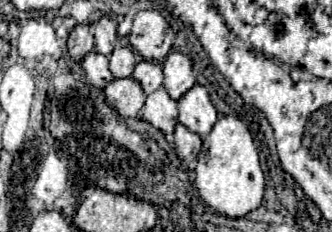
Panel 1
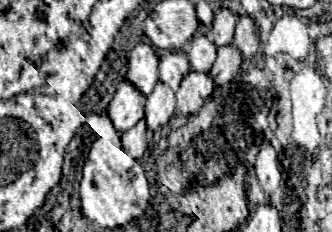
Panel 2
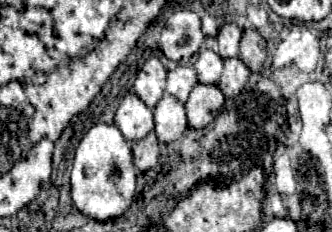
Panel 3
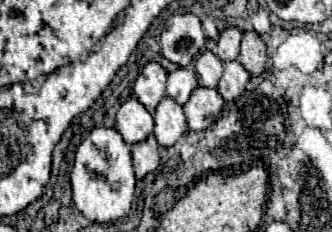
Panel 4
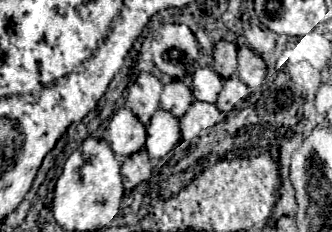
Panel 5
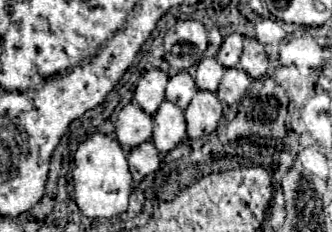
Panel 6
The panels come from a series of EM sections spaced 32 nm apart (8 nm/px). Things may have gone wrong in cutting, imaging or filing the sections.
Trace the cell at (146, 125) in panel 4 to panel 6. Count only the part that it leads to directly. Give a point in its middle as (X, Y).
(134, 125)

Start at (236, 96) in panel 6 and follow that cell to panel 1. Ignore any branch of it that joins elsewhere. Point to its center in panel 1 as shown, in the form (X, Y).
(95, 66)

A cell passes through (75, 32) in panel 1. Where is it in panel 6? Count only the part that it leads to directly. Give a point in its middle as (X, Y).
(254, 61)

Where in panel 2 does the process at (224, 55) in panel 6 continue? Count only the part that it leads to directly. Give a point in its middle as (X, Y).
(225, 20)

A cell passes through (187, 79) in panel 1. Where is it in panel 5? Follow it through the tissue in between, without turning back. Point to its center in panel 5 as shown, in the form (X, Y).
(143, 97)

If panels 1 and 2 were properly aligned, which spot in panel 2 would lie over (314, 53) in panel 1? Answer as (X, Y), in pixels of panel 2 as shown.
(9, 38)

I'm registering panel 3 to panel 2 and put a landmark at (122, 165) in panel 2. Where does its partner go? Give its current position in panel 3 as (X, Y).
(113, 156)

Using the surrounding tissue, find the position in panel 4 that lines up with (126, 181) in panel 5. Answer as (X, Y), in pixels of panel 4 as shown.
(136, 173)

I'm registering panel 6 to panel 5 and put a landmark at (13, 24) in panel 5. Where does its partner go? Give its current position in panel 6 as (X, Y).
(14, 5)

